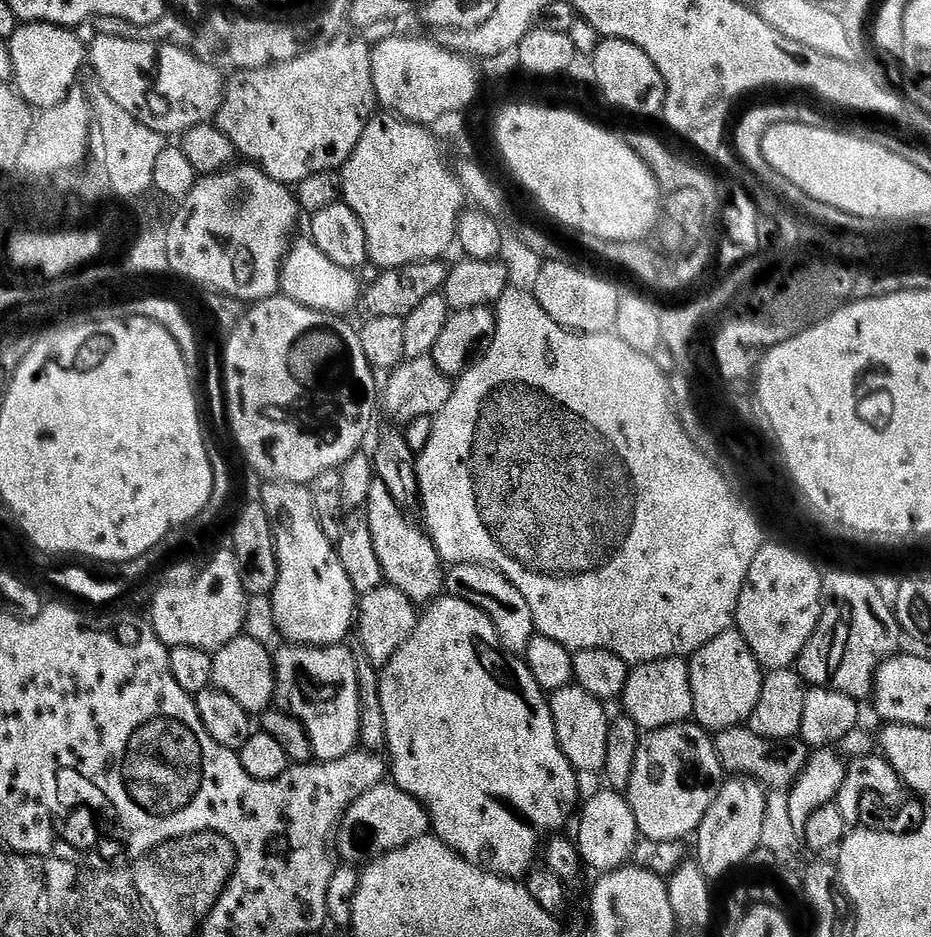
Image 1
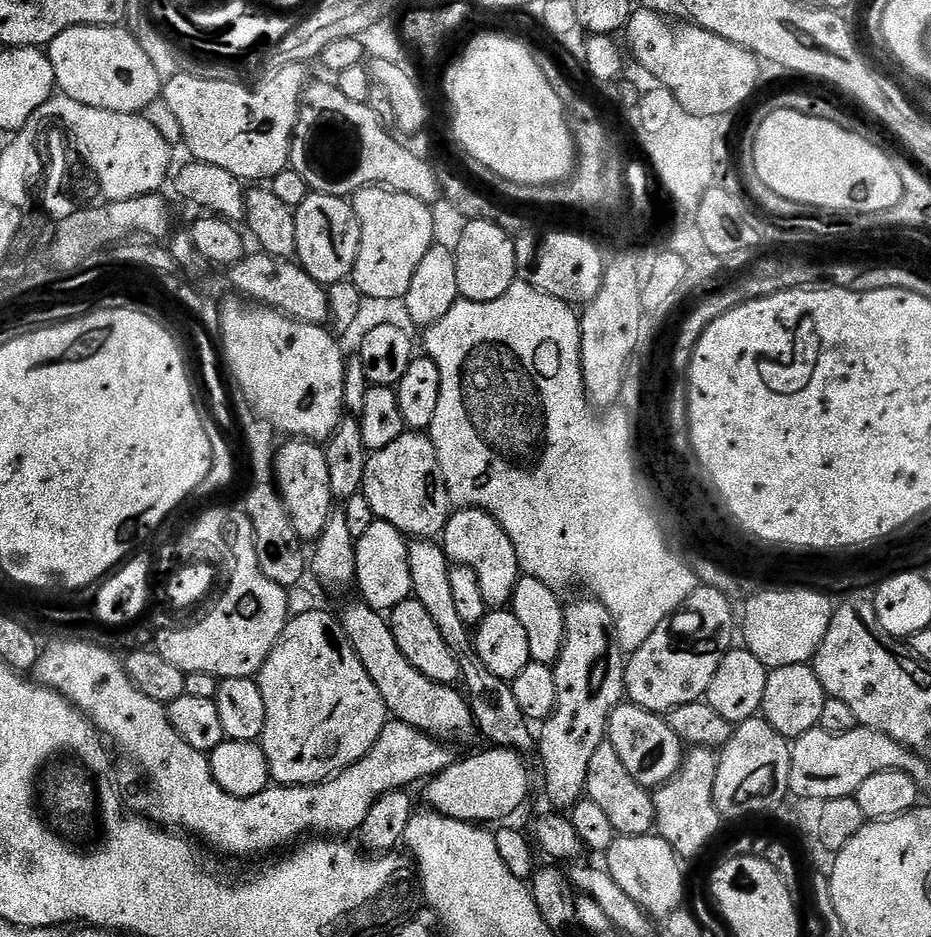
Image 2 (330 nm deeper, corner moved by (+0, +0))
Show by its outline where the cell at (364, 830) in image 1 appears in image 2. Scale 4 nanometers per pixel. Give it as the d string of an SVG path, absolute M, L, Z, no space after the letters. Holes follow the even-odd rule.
M485 747L485 752L476 752L473 756L457 758L446 771L438 773L427 781L424 796L428 799L427 807L446 818L465 820L467 824L492 826L495 820L504 820L512 816L528 800L532 792L532 772L523 755L513 748Z

